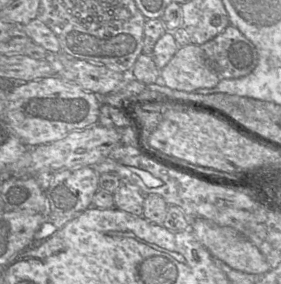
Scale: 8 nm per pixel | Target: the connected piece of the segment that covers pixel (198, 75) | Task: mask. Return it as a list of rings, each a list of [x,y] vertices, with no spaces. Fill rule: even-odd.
[[[199,45],[178,48],[170,61],[160,70],[163,85],[173,90],[195,92],[200,88],[214,88],[220,77],[210,67]]]

